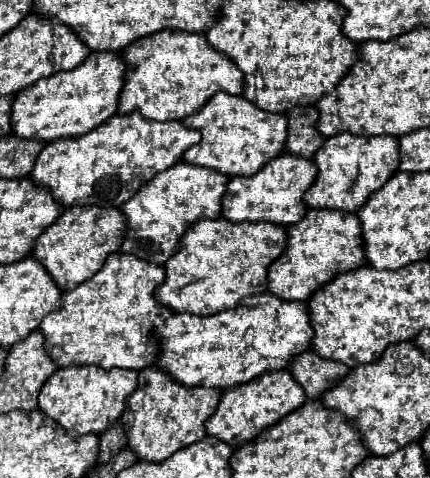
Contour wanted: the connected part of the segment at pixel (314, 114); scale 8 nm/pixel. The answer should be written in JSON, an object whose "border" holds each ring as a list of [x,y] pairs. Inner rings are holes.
{"border":[[[312,105],[294,107],[286,111],[286,117],[288,117],[288,137],[284,149],[292,155],[310,159],[312,153],[324,141],[324,137],[314,127],[318,119],[318,111]]]}

